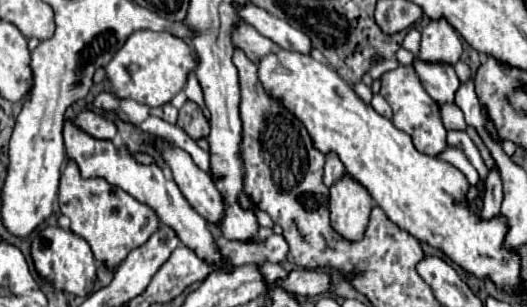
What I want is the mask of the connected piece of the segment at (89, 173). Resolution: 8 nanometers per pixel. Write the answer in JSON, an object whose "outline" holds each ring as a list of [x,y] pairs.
{"outline":[[[68,120],[64,124],[64,146],[66,146],[66,156],[78,162],[80,172],[82,172],[84,178],[96,178],[98,176],[98,178],[104,178],[110,184],[126,190],[136,200],[140,200],[142,204],[150,206],[158,214],[158,218],[160,218],[162,224],[166,224],[172,230],[176,230],[178,238],[190,250],[194,250],[196,256],[202,256],[202,260],[206,260],[208,264],[214,264],[214,266],[218,266],[224,272],[230,272],[232,266],[224,266],[222,264],[222,254],[218,252],[218,244],[216,244],[214,236],[208,230],[208,222],[202,216],[198,216],[198,212],[194,212],[194,208],[190,208],[190,204],[182,196],[182,192],[176,186],[176,182],[174,180],[166,180],[164,174],[162,174],[162,170],[156,164],[142,166],[142,164],[138,164],[132,158],[132,154],[126,148],[122,148],[120,152],[116,152],[116,148],[114,148],[112,142],[108,142],[108,140],[96,140],[92,136],[88,136],[86,132],[78,130]]]}

